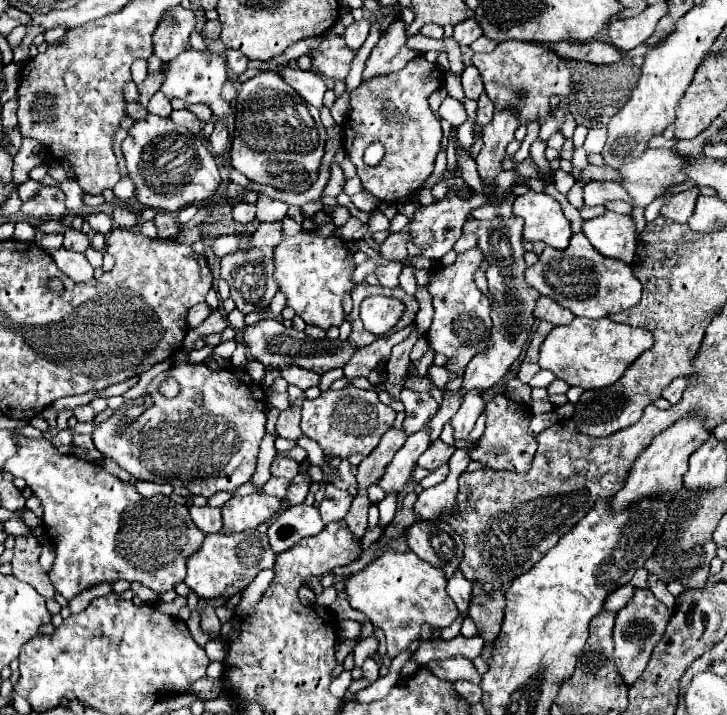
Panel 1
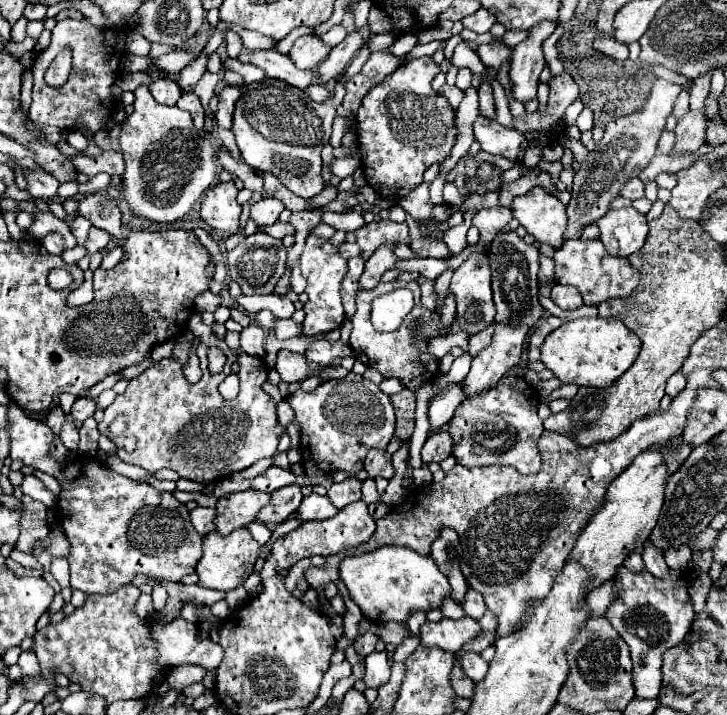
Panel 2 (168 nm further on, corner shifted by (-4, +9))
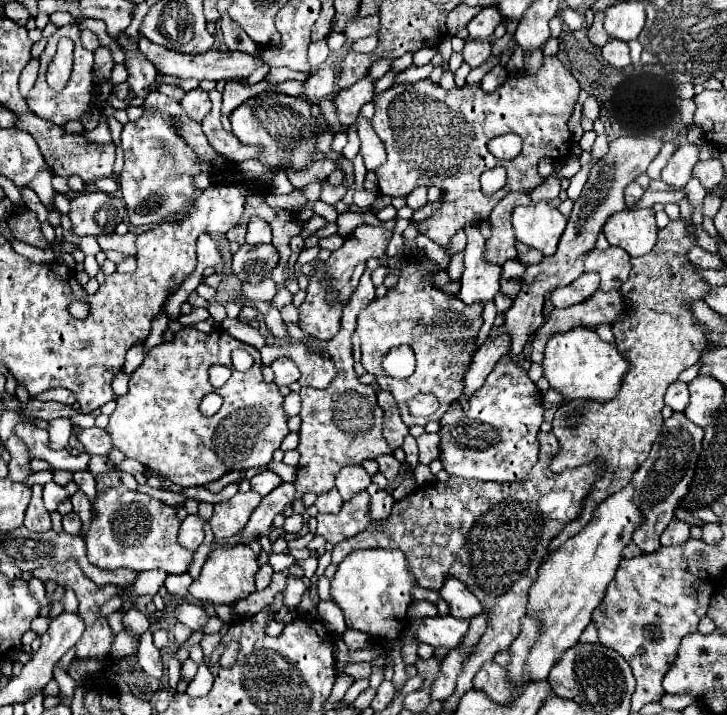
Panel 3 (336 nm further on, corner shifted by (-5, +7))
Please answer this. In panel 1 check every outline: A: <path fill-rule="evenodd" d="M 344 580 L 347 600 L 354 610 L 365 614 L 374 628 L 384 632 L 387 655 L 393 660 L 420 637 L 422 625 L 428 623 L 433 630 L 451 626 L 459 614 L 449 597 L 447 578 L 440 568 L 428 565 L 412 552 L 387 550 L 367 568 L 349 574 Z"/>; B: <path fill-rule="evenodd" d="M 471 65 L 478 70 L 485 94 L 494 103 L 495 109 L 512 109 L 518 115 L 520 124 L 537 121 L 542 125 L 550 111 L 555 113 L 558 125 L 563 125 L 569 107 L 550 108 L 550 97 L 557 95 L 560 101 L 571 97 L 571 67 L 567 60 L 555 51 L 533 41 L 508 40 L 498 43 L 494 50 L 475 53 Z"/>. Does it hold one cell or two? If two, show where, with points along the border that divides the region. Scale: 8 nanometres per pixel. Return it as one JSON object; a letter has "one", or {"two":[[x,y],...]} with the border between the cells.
{"A":"one","B":"one"}

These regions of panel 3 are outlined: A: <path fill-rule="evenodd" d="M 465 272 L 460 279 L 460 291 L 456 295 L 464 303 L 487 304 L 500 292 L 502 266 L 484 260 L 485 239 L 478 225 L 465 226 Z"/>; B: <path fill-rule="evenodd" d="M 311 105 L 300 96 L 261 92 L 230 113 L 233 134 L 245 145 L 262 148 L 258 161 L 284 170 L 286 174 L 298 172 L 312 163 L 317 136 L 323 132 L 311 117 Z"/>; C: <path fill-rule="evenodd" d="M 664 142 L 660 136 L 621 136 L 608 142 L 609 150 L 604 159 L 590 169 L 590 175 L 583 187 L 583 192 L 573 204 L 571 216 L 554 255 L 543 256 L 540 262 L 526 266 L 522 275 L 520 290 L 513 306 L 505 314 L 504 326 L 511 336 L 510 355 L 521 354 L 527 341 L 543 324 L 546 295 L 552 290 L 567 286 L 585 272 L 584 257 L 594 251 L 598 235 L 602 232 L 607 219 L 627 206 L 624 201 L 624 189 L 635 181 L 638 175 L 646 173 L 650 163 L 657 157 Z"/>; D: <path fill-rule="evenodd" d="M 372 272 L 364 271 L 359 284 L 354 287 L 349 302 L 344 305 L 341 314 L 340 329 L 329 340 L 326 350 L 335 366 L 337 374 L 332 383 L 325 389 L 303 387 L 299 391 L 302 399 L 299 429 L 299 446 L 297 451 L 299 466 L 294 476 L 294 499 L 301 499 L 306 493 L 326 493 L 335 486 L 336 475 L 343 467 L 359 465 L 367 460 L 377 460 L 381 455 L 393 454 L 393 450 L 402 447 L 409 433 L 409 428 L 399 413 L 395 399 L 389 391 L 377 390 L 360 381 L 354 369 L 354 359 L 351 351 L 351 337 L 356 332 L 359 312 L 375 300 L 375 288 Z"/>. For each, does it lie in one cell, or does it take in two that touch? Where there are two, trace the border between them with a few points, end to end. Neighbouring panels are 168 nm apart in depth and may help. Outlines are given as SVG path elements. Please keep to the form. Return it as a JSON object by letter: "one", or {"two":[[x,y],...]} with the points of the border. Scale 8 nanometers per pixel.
{"A":"one","B":"one","C":"one","D":{"two":[[376,392],[376,402],[383,411],[381,433],[392,450]]}}

